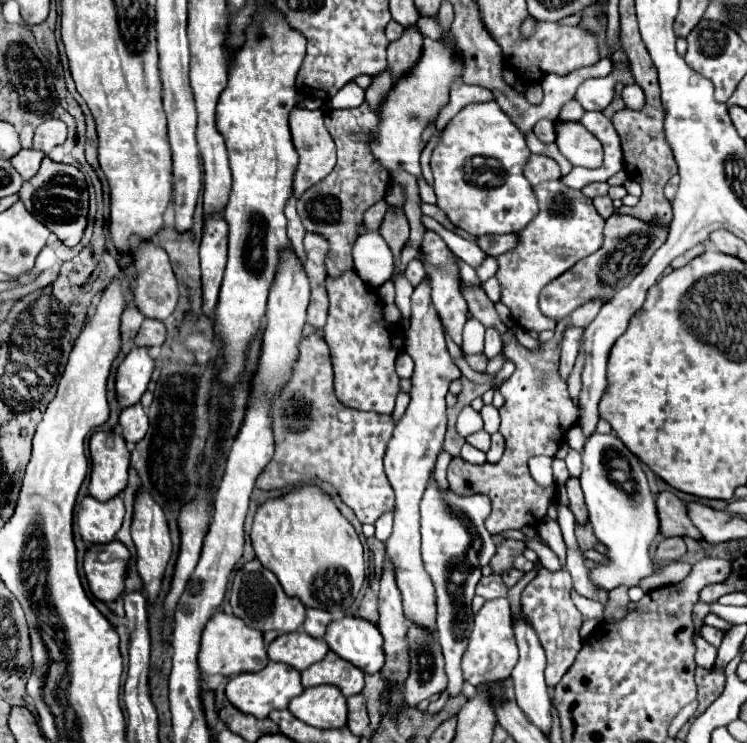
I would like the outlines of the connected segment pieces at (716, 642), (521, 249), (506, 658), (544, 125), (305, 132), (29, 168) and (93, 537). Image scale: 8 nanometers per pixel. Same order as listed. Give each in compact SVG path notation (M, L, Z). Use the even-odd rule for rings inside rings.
M706 624L700 628L700 634L702 634L702 638L706 638L706 640L708 640L712 646L716 646L716 648L720 646L720 642L722 642L722 638L724 638L724 632L718 632L716 628L706 626Z
M560 180L542 182L532 186L538 200L538 216L522 230L516 232L518 246L498 256L498 282L502 288L502 304L512 312L512 318L524 330L554 330L556 322L542 316L538 308L540 290L566 270L570 270L578 260L590 256L602 246L604 218L594 210L592 200L586 198L580 190L564 186Z
M506 598L488 600L480 608L480 612L476 614L470 644L468 644L468 648L462 656L464 680L470 682L476 688L480 684L486 684L486 682L504 680L504 678L510 676L516 662L518 662L518 648L516 648L516 640L514 640L514 634L512 634L512 624L510 624L510 602Z
M540 120L534 126L534 134L542 140L542 142L554 142L556 140L556 132L554 132L554 122L552 120Z
M294 108L290 112L290 134L292 134L294 150L298 152L298 168L296 168L296 174L294 174L294 196L300 198L302 192L306 192L306 188L314 186L326 174L332 172L332 168L336 164L336 146L334 146L334 140L324 126L322 110Z
M28 148L28 150L20 150L14 158L10 158L12 166L18 170L18 174L24 178L24 180L30 180L38 168L40 168L40 162L46 154L42 150L34 150L34 148Z
M84 496L76 514L76 524L84 542L108 544L120 530L122 518L124 518L122 498L116 496L108 502L98 502L92 496Z

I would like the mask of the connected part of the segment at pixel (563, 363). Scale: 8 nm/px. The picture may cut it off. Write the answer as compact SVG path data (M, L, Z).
M566 328L564 332L564 338L562 338L562 358L560 358L560 376L566 380L574 362L576 362L576 356L578 356L578 350L580 350L580 340L582 340L582 332L584 328Z

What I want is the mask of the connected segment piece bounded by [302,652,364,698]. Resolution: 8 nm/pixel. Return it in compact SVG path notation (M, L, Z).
M328 652L328 656L302 672L302 686L320 686L320 684L334 684L342 690L342 694L354 696L360 694L364 688L364 672L354 664L342 660L338 654Z

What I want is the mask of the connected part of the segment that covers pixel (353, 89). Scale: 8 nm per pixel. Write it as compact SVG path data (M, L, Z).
M354 82L344 86L330 102L326 102L328 110L344 110L344 108L356 108L358 104L364 102L364 90L356 86Z

